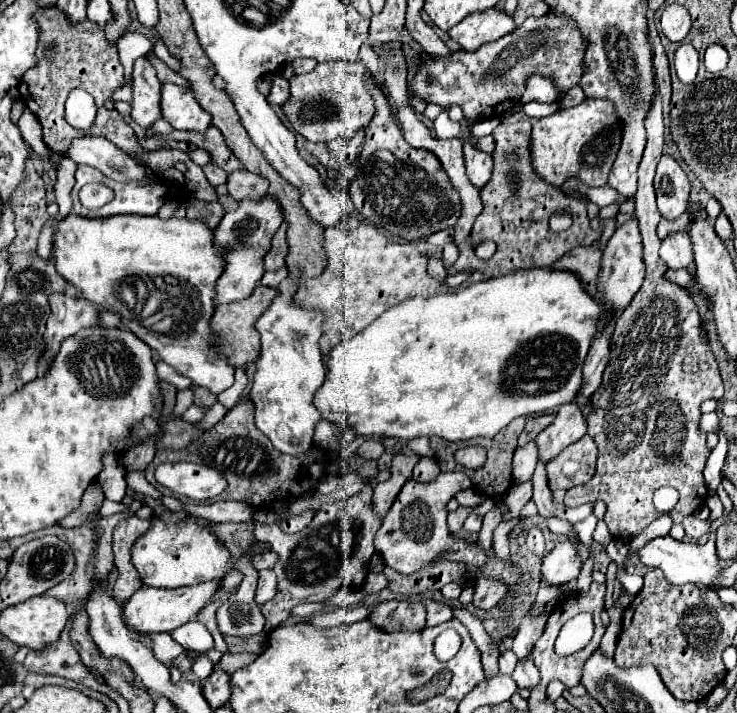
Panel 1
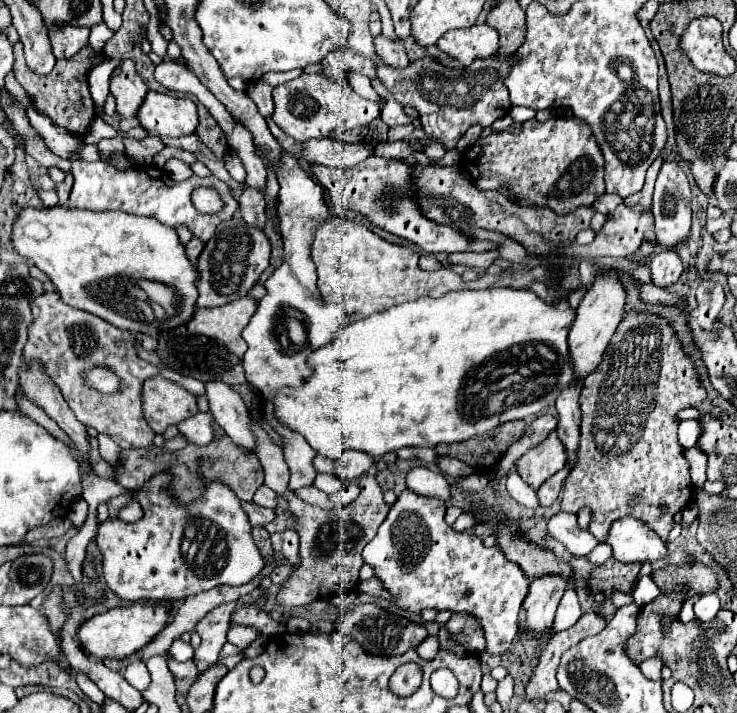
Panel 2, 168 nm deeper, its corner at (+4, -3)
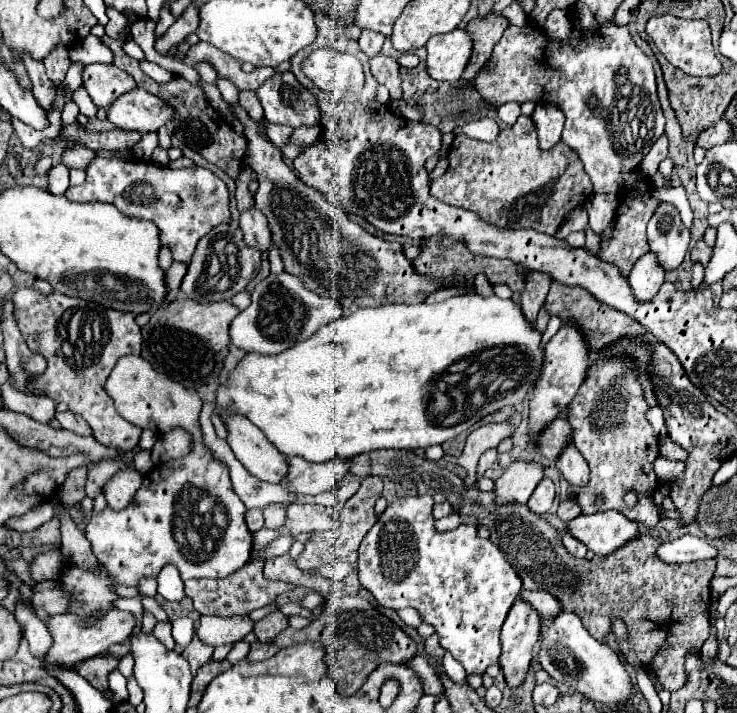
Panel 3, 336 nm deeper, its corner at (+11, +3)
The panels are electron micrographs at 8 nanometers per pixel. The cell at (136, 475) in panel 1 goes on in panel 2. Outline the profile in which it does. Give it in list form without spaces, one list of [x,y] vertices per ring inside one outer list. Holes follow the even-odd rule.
[[[99,434],[99,454],[101,454],[101,458],[105,460],[105,462],[109,462],[109,464],[117,464],[119,460],[119,452],[121,452],[121,448],[119,446],[115,446],[115,442],[111,442],[111,438],[107,438],[107,436],[103,436],[103,434]]]

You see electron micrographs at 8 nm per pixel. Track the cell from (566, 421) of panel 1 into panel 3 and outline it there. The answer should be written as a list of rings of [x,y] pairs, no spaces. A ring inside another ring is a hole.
[[[514,462],[496,482],[494,482],[494,504],[526,504],[532,496],[536,484],[542,480],[544,470],[540,464]]]

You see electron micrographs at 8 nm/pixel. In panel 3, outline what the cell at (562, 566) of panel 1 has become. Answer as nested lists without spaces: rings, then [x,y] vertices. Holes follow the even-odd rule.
[[[516,600],[502,626],[500,666],[510,688],[524,684],[530,658],[540,640],[540,614],[526,602]]]

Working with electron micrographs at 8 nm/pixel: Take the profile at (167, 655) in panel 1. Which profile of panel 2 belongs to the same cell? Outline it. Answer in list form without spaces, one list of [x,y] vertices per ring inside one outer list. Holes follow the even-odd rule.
[[[133,658],[127,666],[127,670],[123,672],[123,676],[137,690],[145,690],[149,686],[149,672],[147,672],[147,666],[141,658]]]

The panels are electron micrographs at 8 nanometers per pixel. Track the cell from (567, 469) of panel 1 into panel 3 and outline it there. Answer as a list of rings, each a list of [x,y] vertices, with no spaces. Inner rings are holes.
[[[542,478],[540,484],[536,486],[534,494],[532,494],[530,500],[526,502],[526,506],[528,506],[534,514],[542,516],[542,514],[546,514],[546,512],[550,510],[552,502],[554,502],[554,482],[552,482],[550,478]]]

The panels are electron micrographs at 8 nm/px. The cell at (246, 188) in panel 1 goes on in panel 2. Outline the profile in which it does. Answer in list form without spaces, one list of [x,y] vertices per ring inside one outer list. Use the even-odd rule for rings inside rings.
[[[245,186],[243,194],[237,202],[239,202],[241,216],[247,224],[259,226],[259,228],[265,226],[265,200],[263,200],[263,194],[257,188]]]

